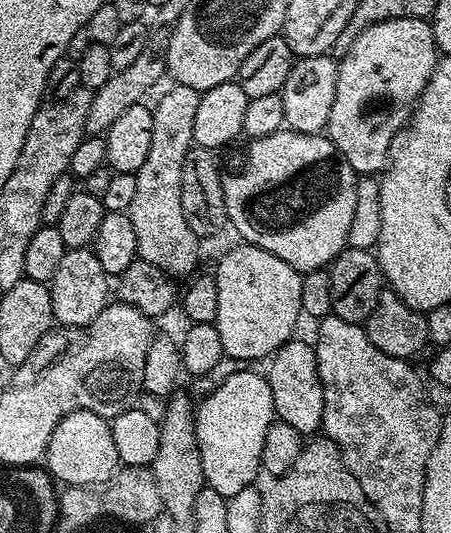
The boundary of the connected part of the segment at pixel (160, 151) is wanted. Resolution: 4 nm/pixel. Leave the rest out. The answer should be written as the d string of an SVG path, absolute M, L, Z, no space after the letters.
M177 83L171 87L152 108L154 134L150 138L150 151L146 162L142 162L134 174L138 191L127 213L130 222L134 222L134 235L138 238L137 257L158 266L158 270L173 278L188 278L197 271L201 241L194 230L190 230L186 214L182 214L182 162L186 162L186 154L194 146L194 118L198 114L200 93Z

